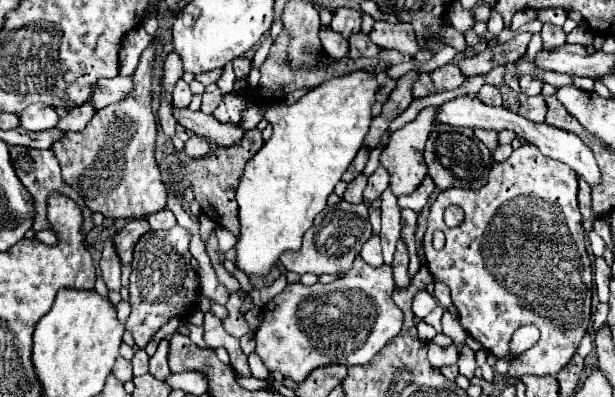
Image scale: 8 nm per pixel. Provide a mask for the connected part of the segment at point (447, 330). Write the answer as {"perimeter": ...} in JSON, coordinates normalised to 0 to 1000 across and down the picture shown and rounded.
{"perimeter":[[[720,786],[720,801],[717,801],[717,821],[720,821],[720,841],[737,851],[740,866],[753,866],[756,851],[759,851],[759,836],[753,831],[753,821],[746,816],[743,796],[737,796],[733,786]]]}

